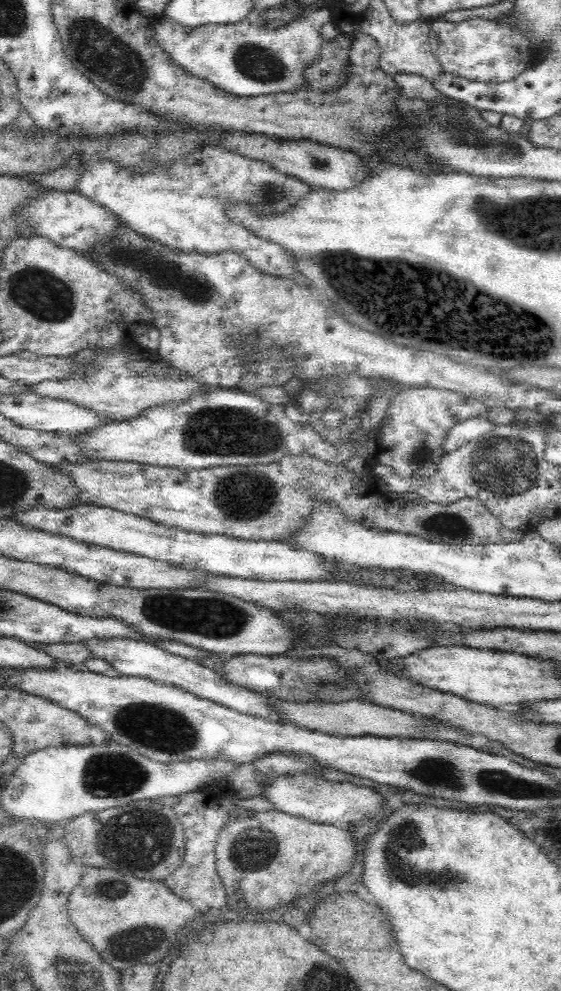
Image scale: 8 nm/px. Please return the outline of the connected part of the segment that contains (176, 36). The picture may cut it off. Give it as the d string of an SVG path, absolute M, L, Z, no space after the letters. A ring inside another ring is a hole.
M328 6L312 13L303 11L298 21L280 30L271 28L262 16L264 12L252 9L240 22L196 28L186 28L157 17L151 26L156 29L154 39L176 63L231 95L254 98L304 89L304 70L320 60L326 41L322 37L322 28L332 22Z

